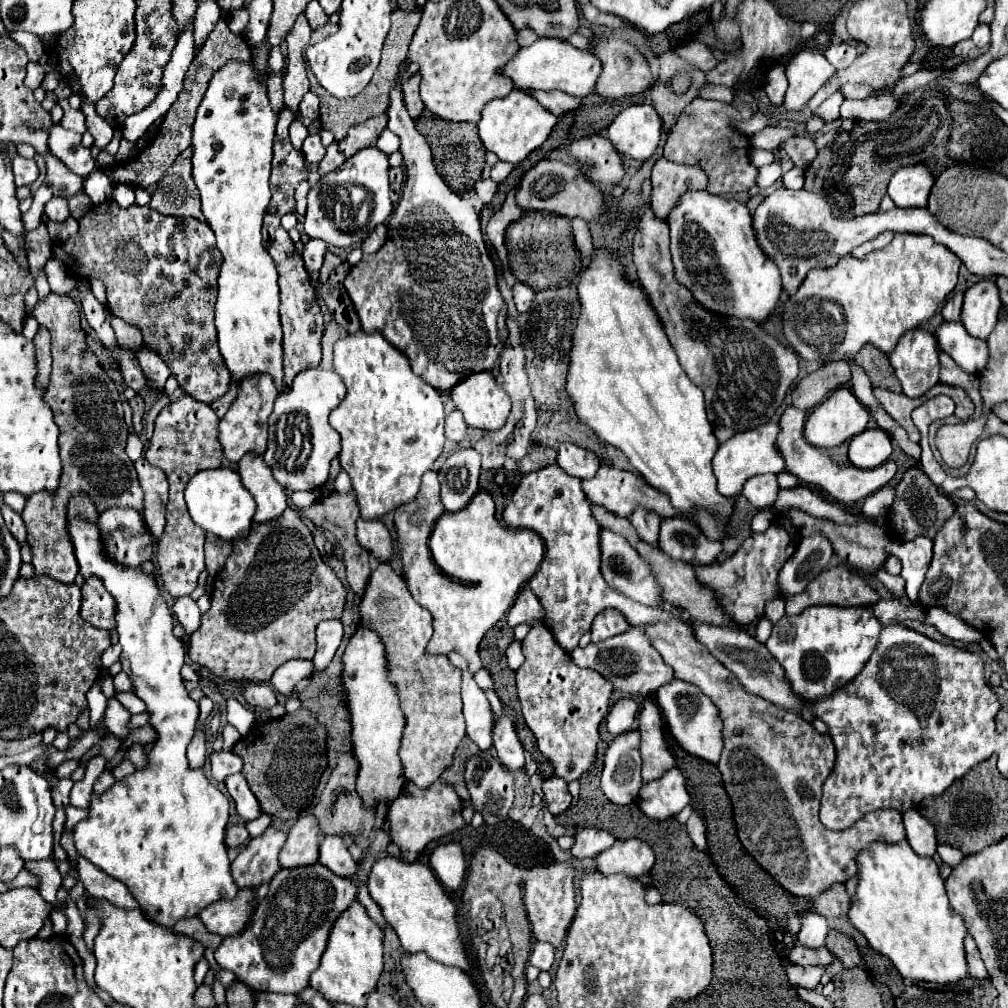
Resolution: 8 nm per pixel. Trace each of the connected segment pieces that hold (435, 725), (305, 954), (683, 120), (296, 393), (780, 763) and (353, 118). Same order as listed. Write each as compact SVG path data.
M380 563L372 571L360 603L360 619L382 637L392 667L390 677L398 685L400 705L406 713L404 739L400 745L406 777L420 789L428 789L452 765L460 739L466 735L461 671L450 665L446 657L428 655L426 645L432 637L432 615L412 599L404 579L398 577L388 563Z
M322 863L296 867L296 869L282 869L278 871L278 875L272 877L266 897L258 901L248 929L240 935L226 937L224 943L216 949L214 953L216 963L222 969L234 971L248 987L254 987L258 991L300 993L302 989L308 987L310 973L316 971L316 967L320 965L320 955L324 953L328 935L332 931L332 923L340 917L340 913L346 911L346 907L350 907L356 901L356 893L358 889L352 879L334 875Z
M698 97L684 109L672 133L668 135L664 157L674 163L700 165L710 177L708 193L730 195L738 191L748 191L754 185L758 171L748 161L748 147L750 147L748 139L730 127L730 119L738 121L750 117L752 117L750 107L734 107L728 103Z
M306 369L294 377L292 391L282 393L268 419L266 465L286 491L312 491L326 483L330 461L340 453L340 435L330 427L328 415L346 395L346 387L334 371Z
M680 617L642 629L664 663L676 671L676 677L696 685L720 709L724 721L724 751L718 769L734 807L738 839L744 849L786 891L796 897L814 899L816 913L828 919L846 917L852 901L844 885L832 883L846 883L858 873L856 851L862 851L868 843L898 843L906 839L902 813L888 809L872 811L844 831L826 829L818 819L818 809L824 779L832 773L836 759L830 735L820 735L800 713L750 695L738 679L694 639L688 623Z
M396 9L392 13L392 27L390 27L390 33L388 33L388 39L384 43L384 49L382 49L382 61L372 77L372 81L368 83L368 87L358 93L356 97L352 99L336 99L332 95L328 95L328 91L324 91L324 87L318 85L318 79L312 77L312 73L308 73L308 79L310 79L310 91L314 91L318 97L320 97L320 119L322 119L322 127L324 129L330 129L334 133L334 139L336 141L342 141L346 137L346 131L356 125L356 123L362 123L364 119L370 119L374 115L380 115L380 113L386 113L388 109L388 103L390 103L390 91L392 87L396 85L398 77L400 77L400 67L404 65L404 61L408 59L408 45L412 41L412 35L420 23L420 17L422 17L422 9L416 9L416 11L402 11L402 9Z

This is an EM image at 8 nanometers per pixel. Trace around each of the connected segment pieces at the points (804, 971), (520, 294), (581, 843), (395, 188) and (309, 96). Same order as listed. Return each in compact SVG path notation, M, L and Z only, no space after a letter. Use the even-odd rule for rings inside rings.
M788 963L786 973L792 985L804 987L804 989L816 989L820 983L820 977L824 975L824 967L792 967L792 963Z
M520 281L512 287L512 291L514 291L514 303L516 303L516 309L518 309L520 313L528 311L528 309L532 307L532 301L534 301L534 297L536 297L536 291L534 291L532 287L520 283Z
M580 829L576 833L576 843L572 847L572 857L582 861L586 857L594 857L602 851L606 851L608 847L614 845L614 837L608 831L602 829Z
M392 167L390 169L390 199L392 203L398 203L400 191L402 191L402 169L400 167Z
M306 93L300 103L300 115L310 117L312 121L318 119L318 97L314 93Z

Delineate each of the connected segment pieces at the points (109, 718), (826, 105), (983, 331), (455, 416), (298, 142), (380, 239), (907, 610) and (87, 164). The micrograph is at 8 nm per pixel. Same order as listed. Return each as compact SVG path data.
M110 699L106 707L106 719L104 719L106 731L114 733L118 739L124 739L128 735L128 729L126 729L128 719L130 719L130 713L118 703L118 699Z
M834 93L832 97L828 97L828 99L814 111L814 115L820 117L820 119L824 119L824 123L834 123L834 121L840 119L840 113L838 113L838 111L840 111L842 101L844 101L844 97L842 97L840 93Z
M980 279L964 293L962 325L976 339L986 339L998 321L1000 307L1002 303L996 283L992 279Z
M454 409L448 417L446 417L446 437L452 441L462 441L464 433L466 433L468 425L462 417L462 413L458 409Z
M294 119L290 125L290 141L294 147L302 147L302 141L308 137L308 129L302 125L300 119Z
M380 225L364 239L364 243L360 247L366 255L370 255L370 253L376 253L384 245L384 241L386 241L386 225Z
M892 595L890 599L882 599L874 605L874 615L878 617L878 621L882 625L890 625L890 623L902 623L906 619L916 619L924 623L924 611L922 607L910 603L904 605L900 599L896 599L896 595Z
M56 123L50 131L48 149L52 151L52 155L56 155L56 159L68 165L70 171L74 171L76 175L88 177L88 173L96 165L92 151L82 147L82 135L64 129L60 123Z

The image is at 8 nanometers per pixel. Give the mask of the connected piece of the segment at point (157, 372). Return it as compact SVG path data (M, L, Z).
M144 347L144 351L136 351L136 357L140 361L140 367L142 367L144 377L148 379L150 387L164 389L164 383L170 377L170 369L160 359L160 355L154 355L154 351L150 351L148 347Z

